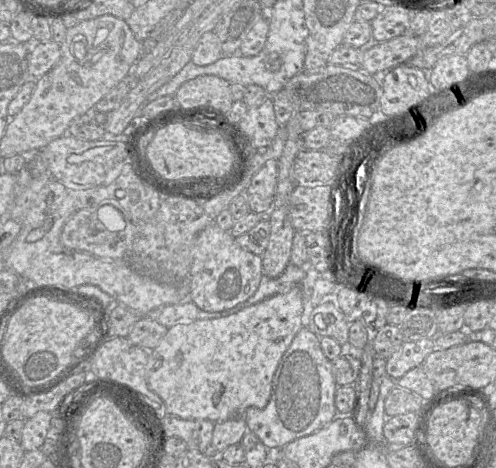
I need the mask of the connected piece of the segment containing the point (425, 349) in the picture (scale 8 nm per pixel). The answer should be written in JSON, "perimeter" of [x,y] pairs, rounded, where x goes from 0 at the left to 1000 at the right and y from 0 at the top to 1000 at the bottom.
{"perimeter":[[[875,722],[815,729],[778,769],[778,797],[794,812],[802,812],[827,788],[849,780],[855,767],[875,748]]]}

